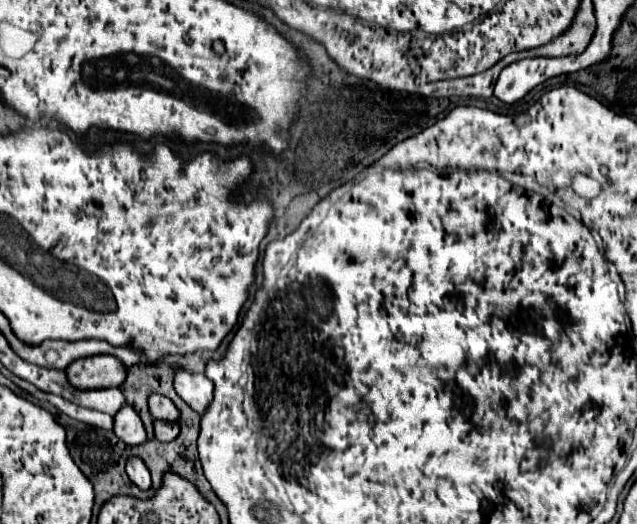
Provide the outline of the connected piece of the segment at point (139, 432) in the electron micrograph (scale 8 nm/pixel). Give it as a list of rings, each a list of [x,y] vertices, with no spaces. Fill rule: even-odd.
[[[127,403],[121,407],[121,411],[117,411],[117,417],[113,417],[113,433],[127,445],[141,445],[147,441],[139,415]]]

